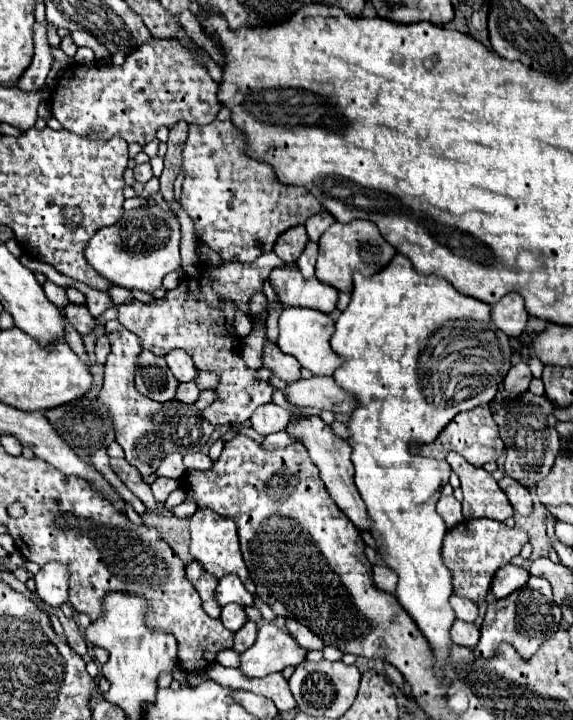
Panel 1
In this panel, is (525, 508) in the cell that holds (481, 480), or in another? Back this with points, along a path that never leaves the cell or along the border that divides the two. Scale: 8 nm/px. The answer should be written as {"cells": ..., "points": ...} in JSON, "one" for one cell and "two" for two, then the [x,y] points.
{"cells":"two","points":[[498,481],[501,490],[507,495],[507,498],[509,499],[509,502],[511,503],[511,506],[513,507],[514,513],[516,515]]}

